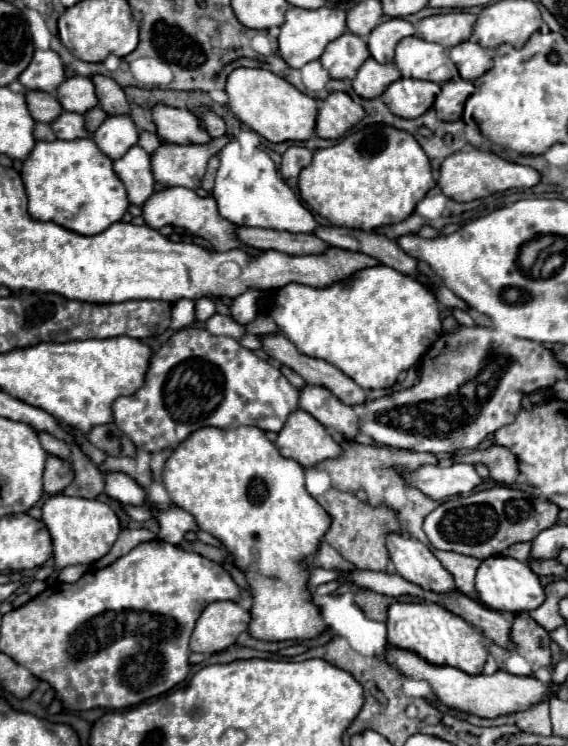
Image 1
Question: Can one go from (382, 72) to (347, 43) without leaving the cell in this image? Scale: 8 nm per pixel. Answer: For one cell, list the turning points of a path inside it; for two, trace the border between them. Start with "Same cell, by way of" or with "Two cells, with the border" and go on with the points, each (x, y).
Two cells, with the border (352, 80), (357, 75), (359, 67), (371, 56)

